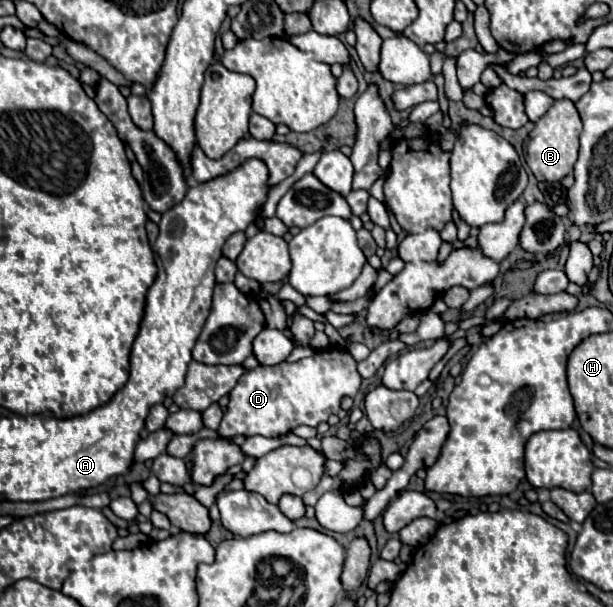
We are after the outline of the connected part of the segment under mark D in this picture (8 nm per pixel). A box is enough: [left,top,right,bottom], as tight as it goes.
[218,349,360,437]

